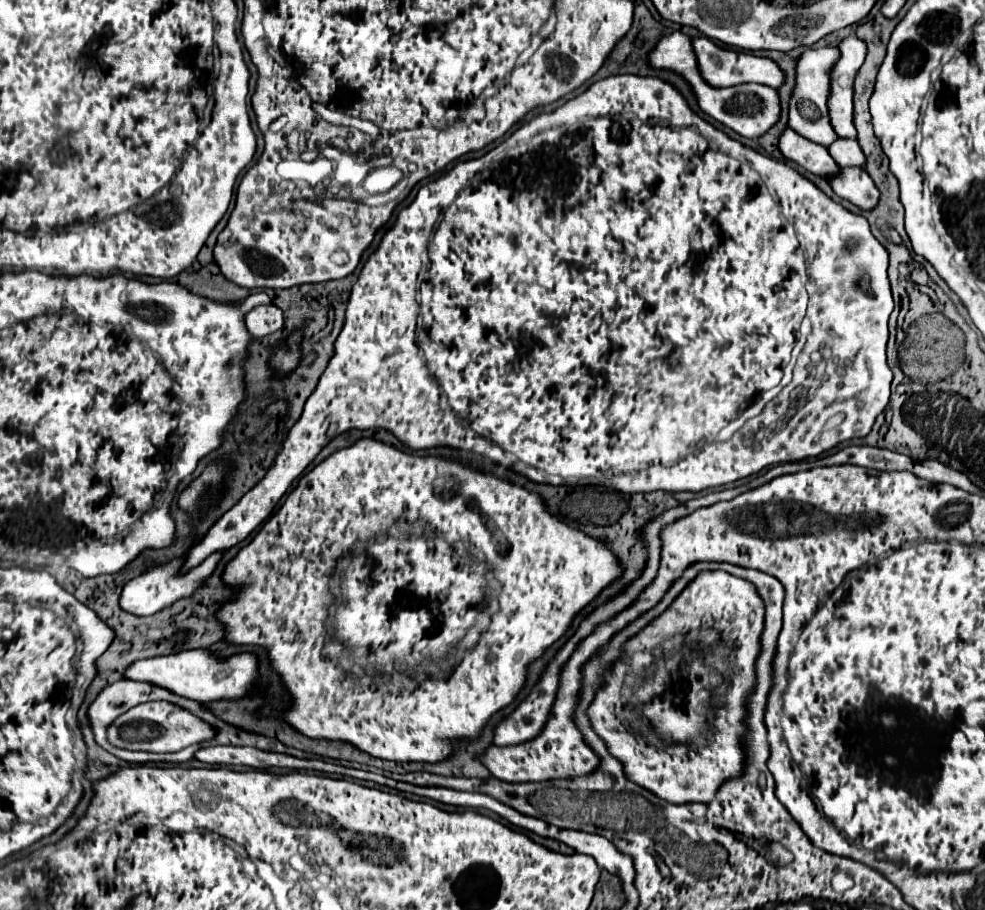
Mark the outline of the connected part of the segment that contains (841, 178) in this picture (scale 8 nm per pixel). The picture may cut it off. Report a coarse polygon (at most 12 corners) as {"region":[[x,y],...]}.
{"region":[[843,167],[825,177],[831,189],[861,209],[873,209],[879,191],[865,169]]}

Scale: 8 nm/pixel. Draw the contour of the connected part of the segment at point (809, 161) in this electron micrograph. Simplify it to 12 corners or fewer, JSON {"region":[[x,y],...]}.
{"region":[[789,127],[777,147],[787,159],[819,177],[839,169],[823,145]]}

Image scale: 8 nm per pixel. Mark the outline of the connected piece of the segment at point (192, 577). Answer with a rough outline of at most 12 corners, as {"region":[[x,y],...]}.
{"region":[[221,553],[179,575],[183,559],[125,583],[119,607],[153,615],[197,591]]}

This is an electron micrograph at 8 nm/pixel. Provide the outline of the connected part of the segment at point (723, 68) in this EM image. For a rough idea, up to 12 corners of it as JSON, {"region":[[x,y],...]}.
{"region":[[693,37],[699,73],[711,87],[761,83],[783,73],[767,57]]}

